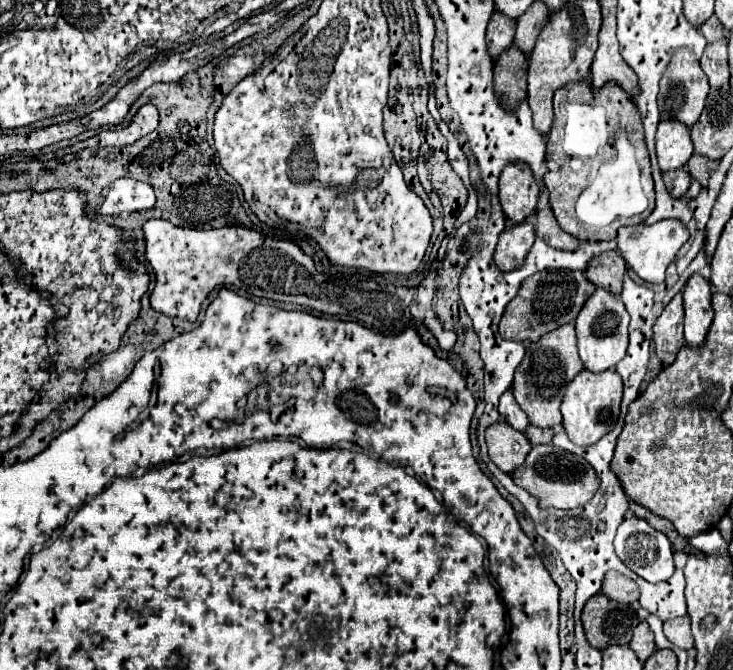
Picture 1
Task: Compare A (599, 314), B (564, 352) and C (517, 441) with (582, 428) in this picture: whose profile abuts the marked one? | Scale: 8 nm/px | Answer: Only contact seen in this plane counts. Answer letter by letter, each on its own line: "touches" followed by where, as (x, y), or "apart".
A: touches (599, 371)
B: touches (564, 396)
C: apart

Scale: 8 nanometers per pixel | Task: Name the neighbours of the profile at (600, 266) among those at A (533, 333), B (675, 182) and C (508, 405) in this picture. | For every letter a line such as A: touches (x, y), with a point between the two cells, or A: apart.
A: touches (589, 279)
B: apart
C: apart

